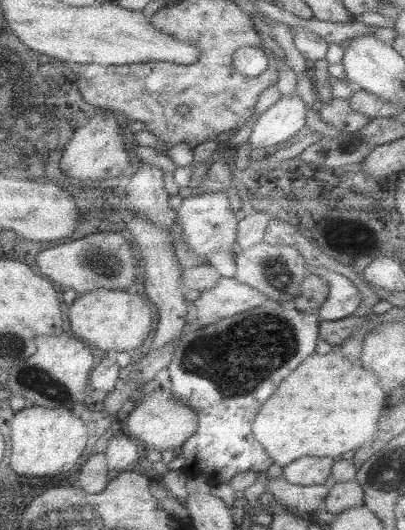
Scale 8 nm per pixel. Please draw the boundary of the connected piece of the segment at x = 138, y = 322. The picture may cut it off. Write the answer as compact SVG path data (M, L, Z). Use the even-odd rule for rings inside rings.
M96 289L76 296L64 309L72 336L86 346L100 351L130 351L136 349L152 331L154 310L140 296L124 290Z

